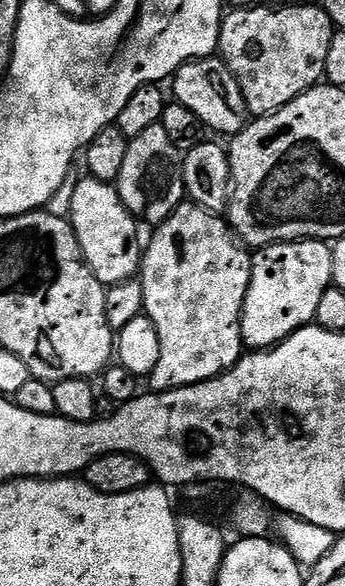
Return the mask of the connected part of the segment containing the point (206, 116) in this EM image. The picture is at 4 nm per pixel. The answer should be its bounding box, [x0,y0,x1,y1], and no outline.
[172,55,248,135]

